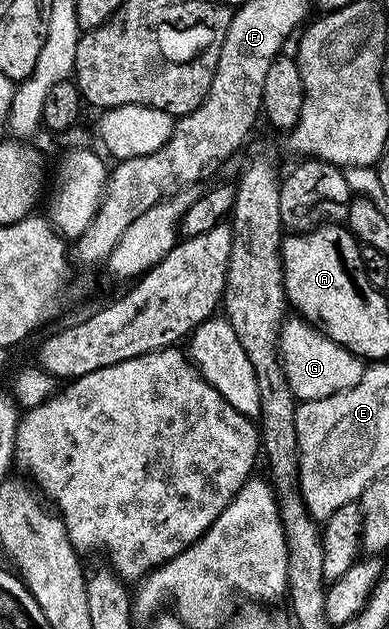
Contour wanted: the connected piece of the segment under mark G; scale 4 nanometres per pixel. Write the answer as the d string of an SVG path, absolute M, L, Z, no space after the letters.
M289 317L282 322L277 354L281 357L281 368L287 385L297 401L326 399L338 395L339 392L354 387L365 376L362 360L352 355L346 347L328 339L314 324L307 323L300 317Z

